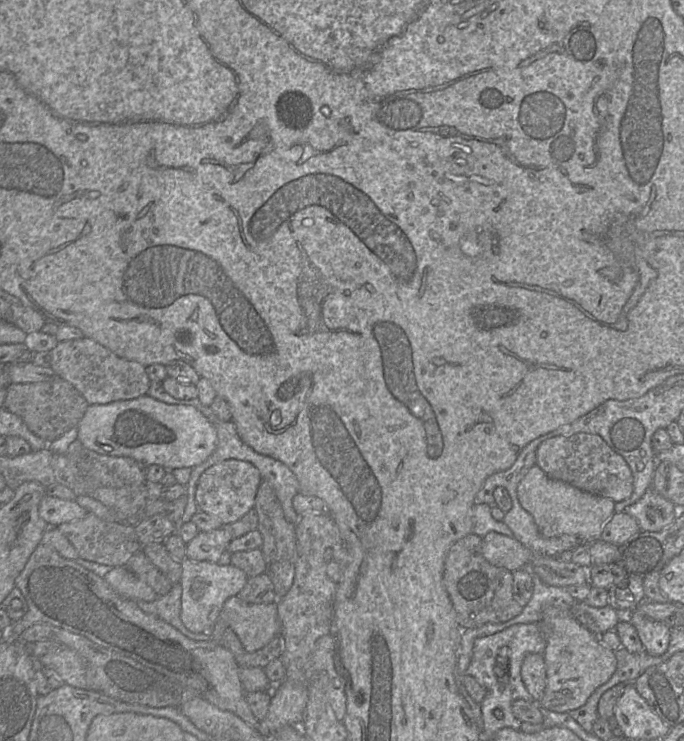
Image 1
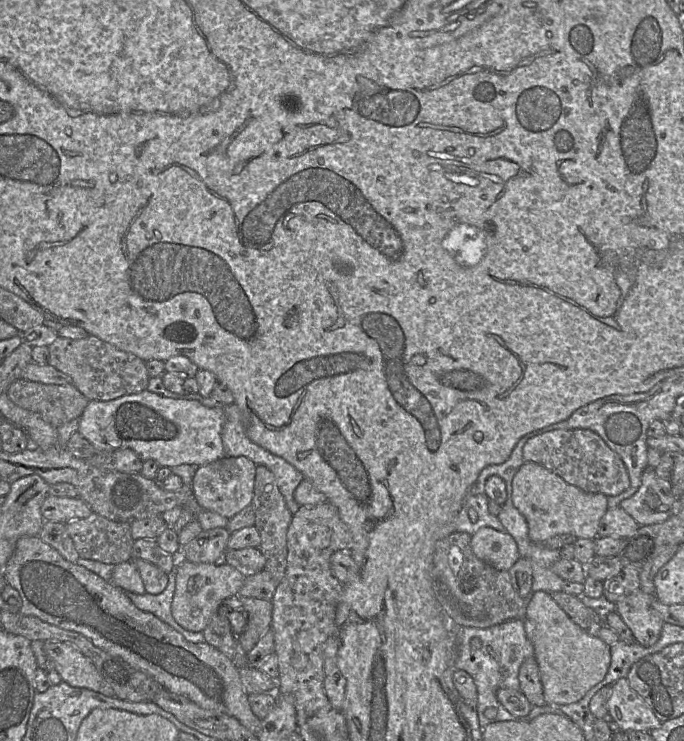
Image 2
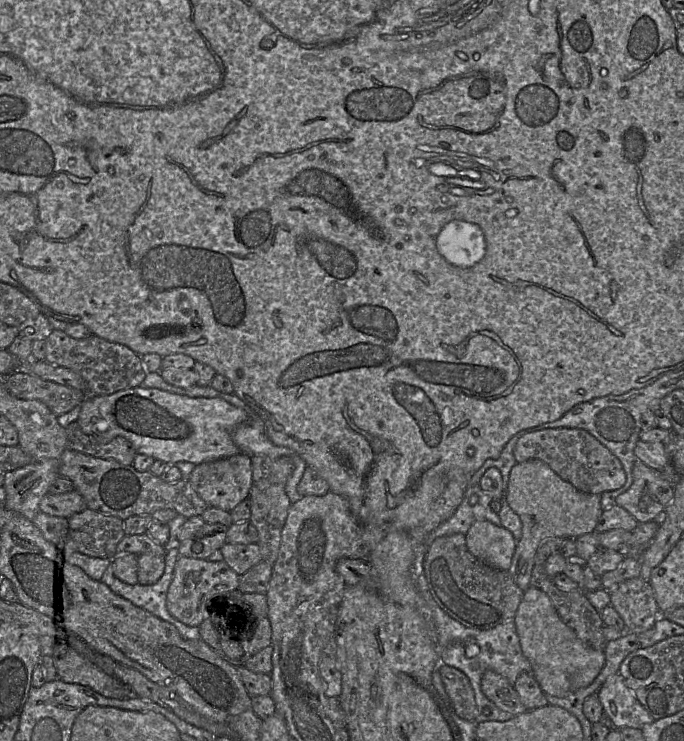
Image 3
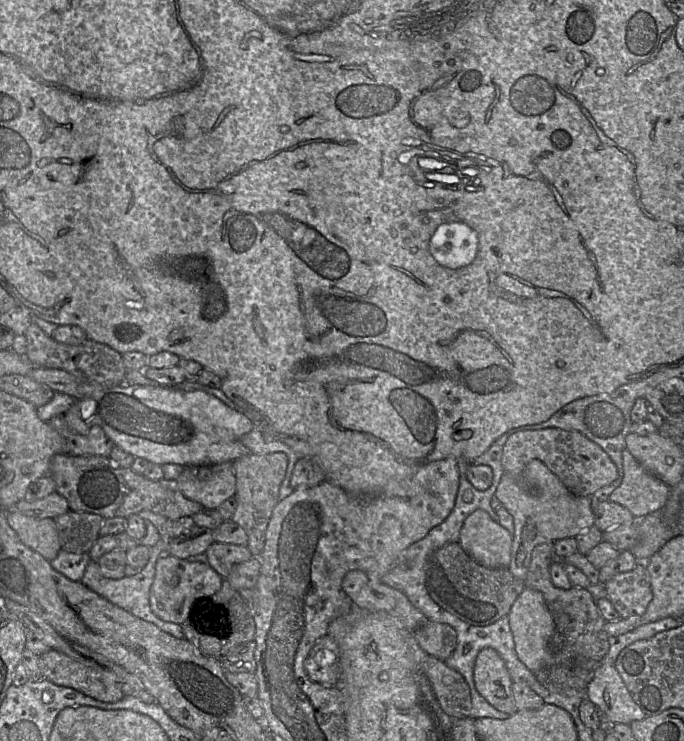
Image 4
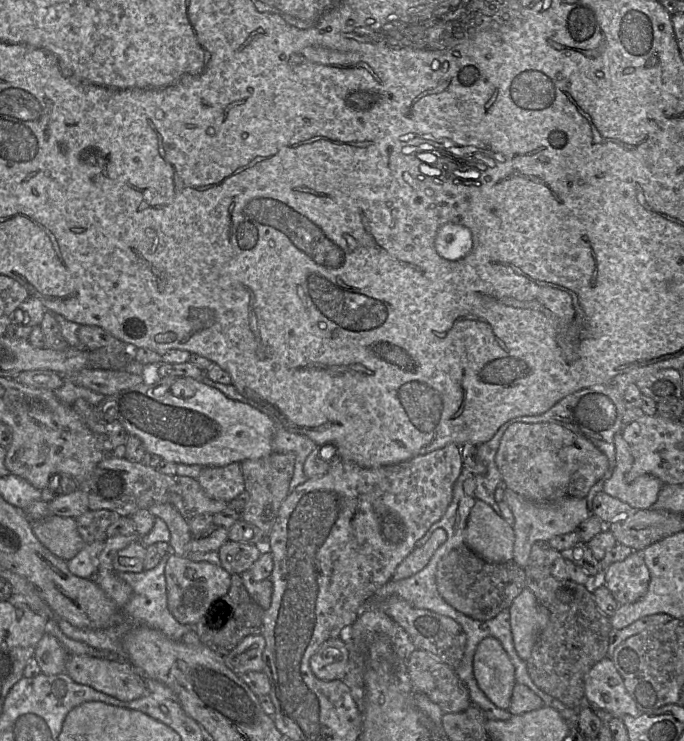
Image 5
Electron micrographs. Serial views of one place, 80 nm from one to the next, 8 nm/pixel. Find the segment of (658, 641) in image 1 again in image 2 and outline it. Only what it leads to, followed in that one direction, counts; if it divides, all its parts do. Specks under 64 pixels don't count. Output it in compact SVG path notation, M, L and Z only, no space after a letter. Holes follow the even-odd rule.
M638 589L615 603L616 612L631 630L635 642L645 647L658 641L664 624L660 614L652 608L655 598Z

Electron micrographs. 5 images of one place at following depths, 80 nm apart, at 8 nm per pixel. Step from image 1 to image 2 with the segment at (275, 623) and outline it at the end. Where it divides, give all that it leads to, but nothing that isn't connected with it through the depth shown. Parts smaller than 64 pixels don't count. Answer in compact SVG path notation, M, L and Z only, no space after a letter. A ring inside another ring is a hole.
M238 595L223 601L229 611L243 607L249 615L246 630L239 635L239 642L245 652L249 652L271 627L273 605L271 601Z

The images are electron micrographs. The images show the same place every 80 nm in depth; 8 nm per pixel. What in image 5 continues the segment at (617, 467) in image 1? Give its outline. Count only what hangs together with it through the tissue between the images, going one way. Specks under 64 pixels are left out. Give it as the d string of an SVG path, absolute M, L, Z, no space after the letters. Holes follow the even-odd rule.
M555 423L510 424L501 438L495 463L502 476L502 485L533 502L550 502L564 496L585 498L609 468L607 456L590 440Z

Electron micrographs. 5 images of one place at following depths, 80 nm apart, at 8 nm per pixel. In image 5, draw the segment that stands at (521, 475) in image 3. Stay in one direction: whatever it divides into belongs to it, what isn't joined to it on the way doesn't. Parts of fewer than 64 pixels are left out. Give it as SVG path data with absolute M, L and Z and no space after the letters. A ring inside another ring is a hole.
M505 487L503 495L503 500L510 508L514 517L512 527L514 532L512 560L522 569L528 562L533 544L538 541L548 542L555 536L575 532L578 526L592 514L588 508L586 498L564 496L550 502L533 502Z

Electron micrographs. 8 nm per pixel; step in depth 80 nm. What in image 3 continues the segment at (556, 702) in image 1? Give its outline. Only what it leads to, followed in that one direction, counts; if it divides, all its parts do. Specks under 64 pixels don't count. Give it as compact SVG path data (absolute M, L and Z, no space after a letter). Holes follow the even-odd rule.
M530 586L513 618L524 656L546 695L567 697L589 686L605 665L604 650L596 650L581 639L559 617L550 598L542 590Z

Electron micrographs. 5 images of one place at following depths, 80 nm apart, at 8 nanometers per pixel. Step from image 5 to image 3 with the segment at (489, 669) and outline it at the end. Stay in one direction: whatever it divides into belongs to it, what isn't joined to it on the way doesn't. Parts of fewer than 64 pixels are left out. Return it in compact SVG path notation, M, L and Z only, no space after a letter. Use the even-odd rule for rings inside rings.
M486 670L483 673L481 689L485 696L501 710L514 716L527 711L514 686L495 671Z

